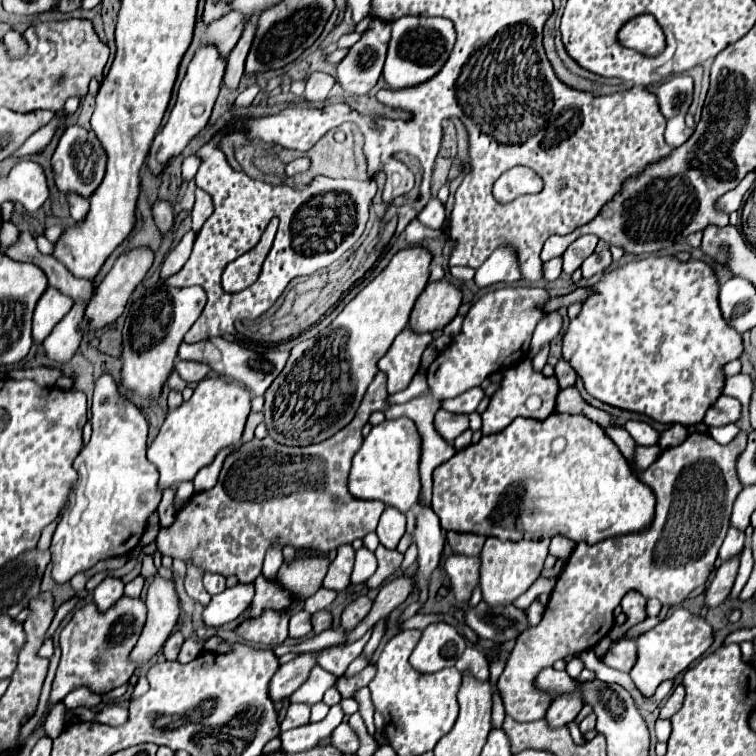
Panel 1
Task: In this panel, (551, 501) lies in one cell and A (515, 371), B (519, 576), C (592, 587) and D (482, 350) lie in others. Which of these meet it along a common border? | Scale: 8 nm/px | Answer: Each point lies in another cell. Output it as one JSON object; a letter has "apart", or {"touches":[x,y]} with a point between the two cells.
{"A":{"touches":[515,418]},"B":{"touches":[517,540]},"C":{"touches":[639,481]},"D":{"touches":[432,473]}}

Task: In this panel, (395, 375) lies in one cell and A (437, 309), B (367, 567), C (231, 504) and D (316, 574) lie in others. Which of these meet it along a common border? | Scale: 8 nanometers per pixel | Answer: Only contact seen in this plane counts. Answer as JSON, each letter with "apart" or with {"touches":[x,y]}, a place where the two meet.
{"A":{"touches":[418,332]},"B":"apart","C":{"touches":[385,381]},"D":"apart"}

